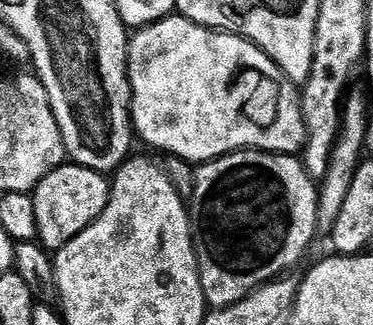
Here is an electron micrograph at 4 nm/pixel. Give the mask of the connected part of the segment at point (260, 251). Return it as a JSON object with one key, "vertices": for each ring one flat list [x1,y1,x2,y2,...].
{"vertices":[[244,150,231,152,217,160,208,161,196,169,194,196,187,202,189,210,189,225,193,228,193,246,197,250,197,269,203,286,205,303,210,309,240,304,256,290,260,284,273,280,284,268,293,268,305,256,313,235,317,232,317,188,314,179,306,171,304,163,296,155,282,154,280,152,258,152]]}

